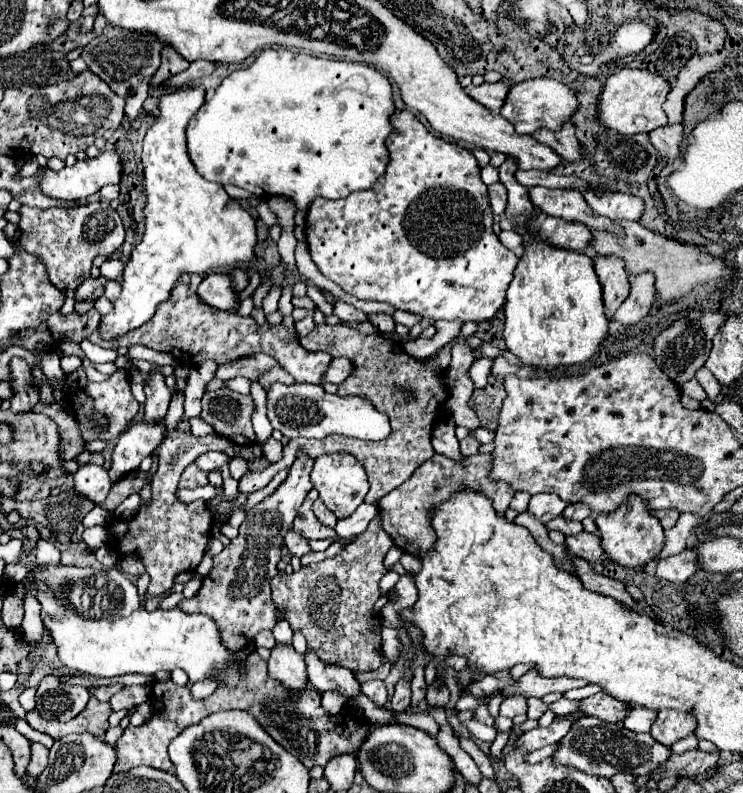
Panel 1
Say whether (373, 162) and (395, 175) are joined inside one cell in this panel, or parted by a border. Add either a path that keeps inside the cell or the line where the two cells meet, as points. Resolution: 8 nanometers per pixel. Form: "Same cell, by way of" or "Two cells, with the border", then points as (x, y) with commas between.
Two cells, with the border (350, 194), (360, 190), (369, 190), (378, 181), (378, 178), (384, 174), (389, 162), (386, 140), (390, 134), (393, 134), (395, 129)

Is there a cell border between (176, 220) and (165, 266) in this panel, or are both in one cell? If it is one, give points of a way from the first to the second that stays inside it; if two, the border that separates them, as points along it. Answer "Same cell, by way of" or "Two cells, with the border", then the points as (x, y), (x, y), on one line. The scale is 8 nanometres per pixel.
Same cell, by way of (167, 243)

